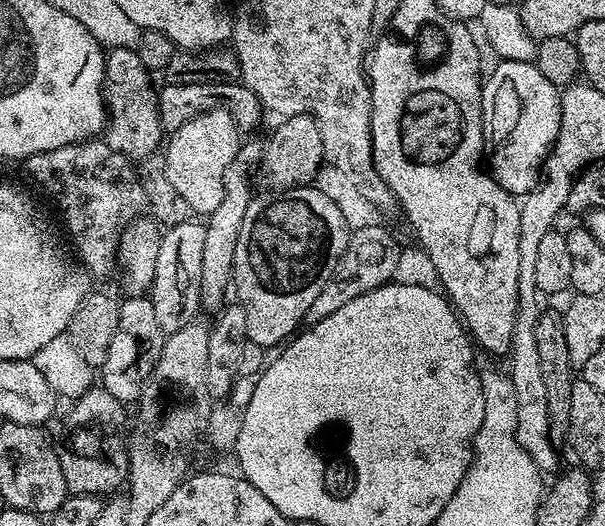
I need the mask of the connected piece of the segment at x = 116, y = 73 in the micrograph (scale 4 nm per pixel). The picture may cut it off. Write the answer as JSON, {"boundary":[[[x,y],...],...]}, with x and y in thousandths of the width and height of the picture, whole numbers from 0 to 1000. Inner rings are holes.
{"boundary":[[[185,89],[170,114],[170,202],[177,207],[174,268],[207,300],[228,306],[271,278],[273,251],[263,222],[263,177],[251,137],[233,124],[221,89]]]}

